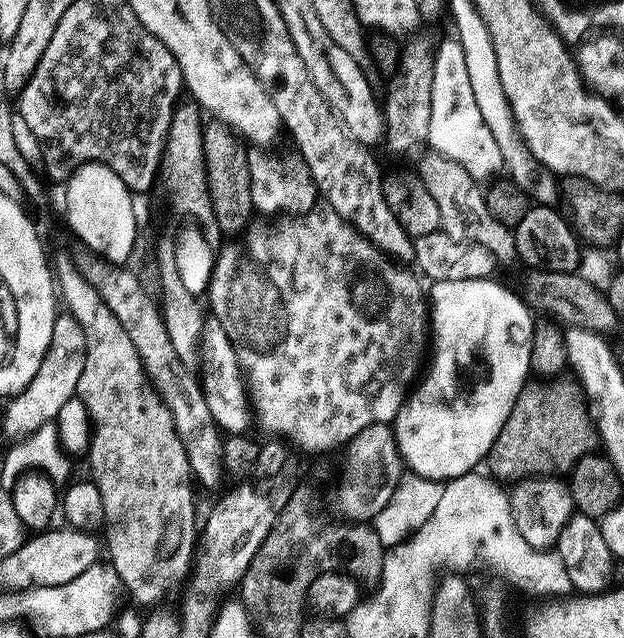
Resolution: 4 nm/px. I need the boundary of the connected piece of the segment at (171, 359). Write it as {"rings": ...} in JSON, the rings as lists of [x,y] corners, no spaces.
{"rings":[[[106,262],[99,263],[100,274],[88,273],[87,281],[99,292],[99,297],[106,302],[109,310],[125,326],[125,334],[129,334],[133,346],[137,346],[137,354],[141,358],[147,377],[154,384],[156,392],[171,412],[177,434],[187,451],[187,461],[191,467],[192,477],[203,484],[211,480],[211,476],[223,476],[223,441],[225,433],[209,414],[209,406],[203,397],[203,389],[198,383],[190,380],[189,370],[184,367],[181,358],[177,358],[177,350],[173,350],[173,342],[169,342],[169,330],[163,322],[160,307],[142,291],[143,286],[138,278],[123,266],[112,266]]]}

